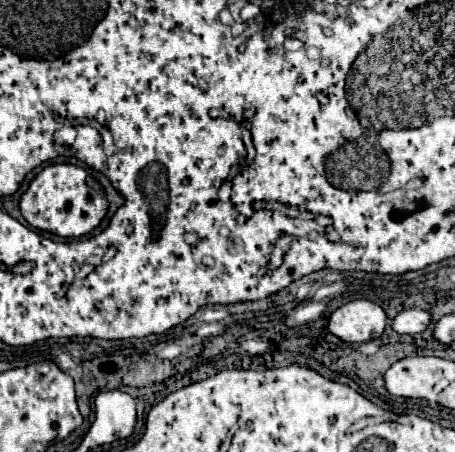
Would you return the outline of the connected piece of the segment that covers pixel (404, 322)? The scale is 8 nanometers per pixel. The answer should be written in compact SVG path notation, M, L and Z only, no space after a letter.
M409 308L409 310L403 310L399 312L395 318L393 318L393 324L391 328L397 332L397 334L419 334L423 330L427 330L431 322L431 314L425 312L425 310L419 310L419 308Z

